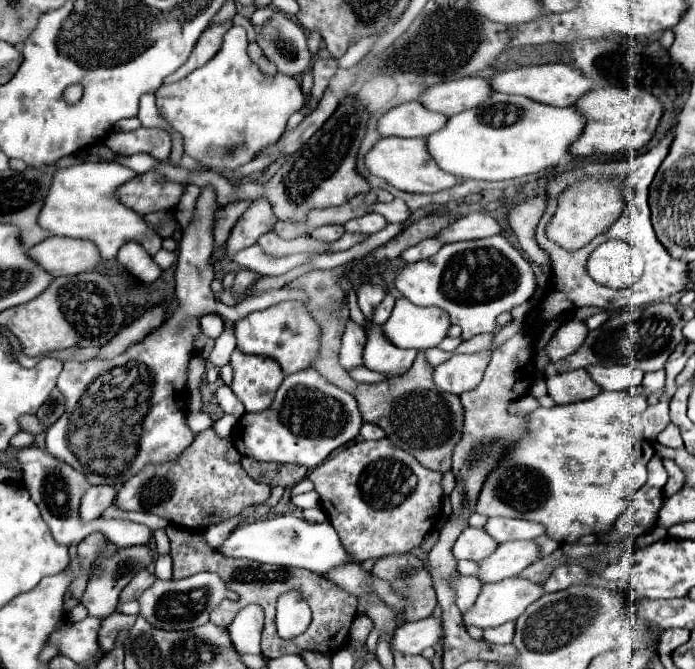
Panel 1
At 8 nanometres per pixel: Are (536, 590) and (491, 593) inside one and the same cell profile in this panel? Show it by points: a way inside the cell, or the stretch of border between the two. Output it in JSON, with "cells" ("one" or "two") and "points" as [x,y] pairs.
{"cells":"one","points":[[514,587]]}

